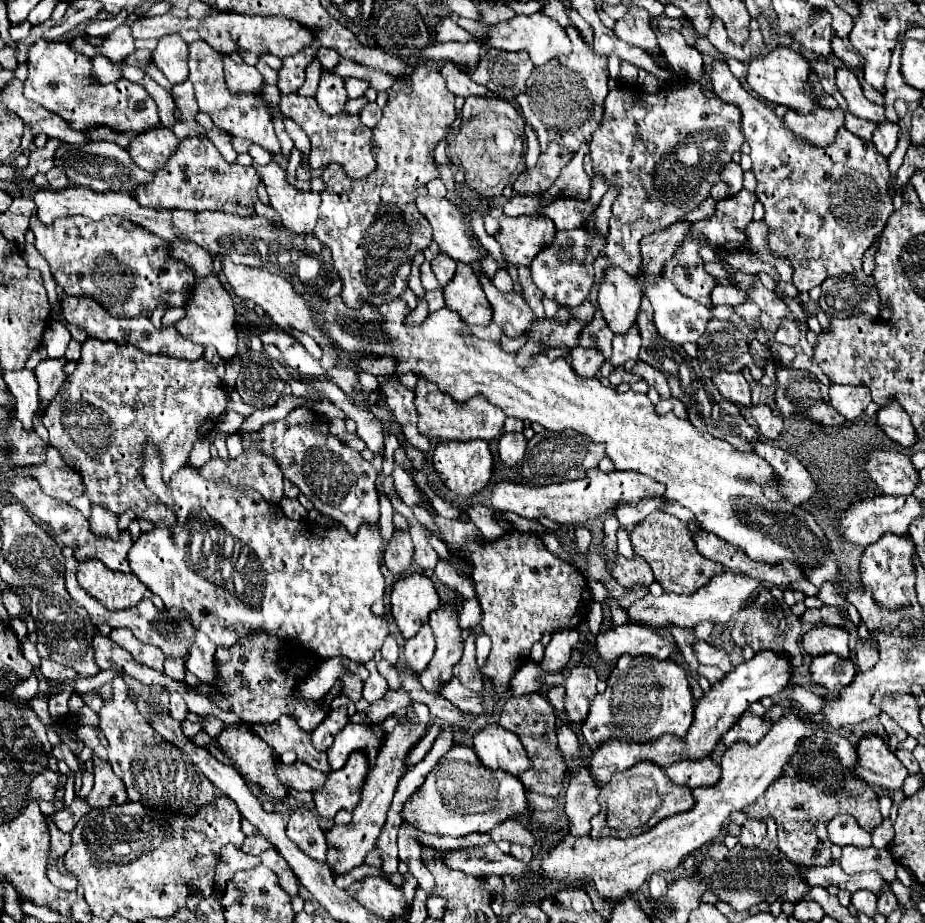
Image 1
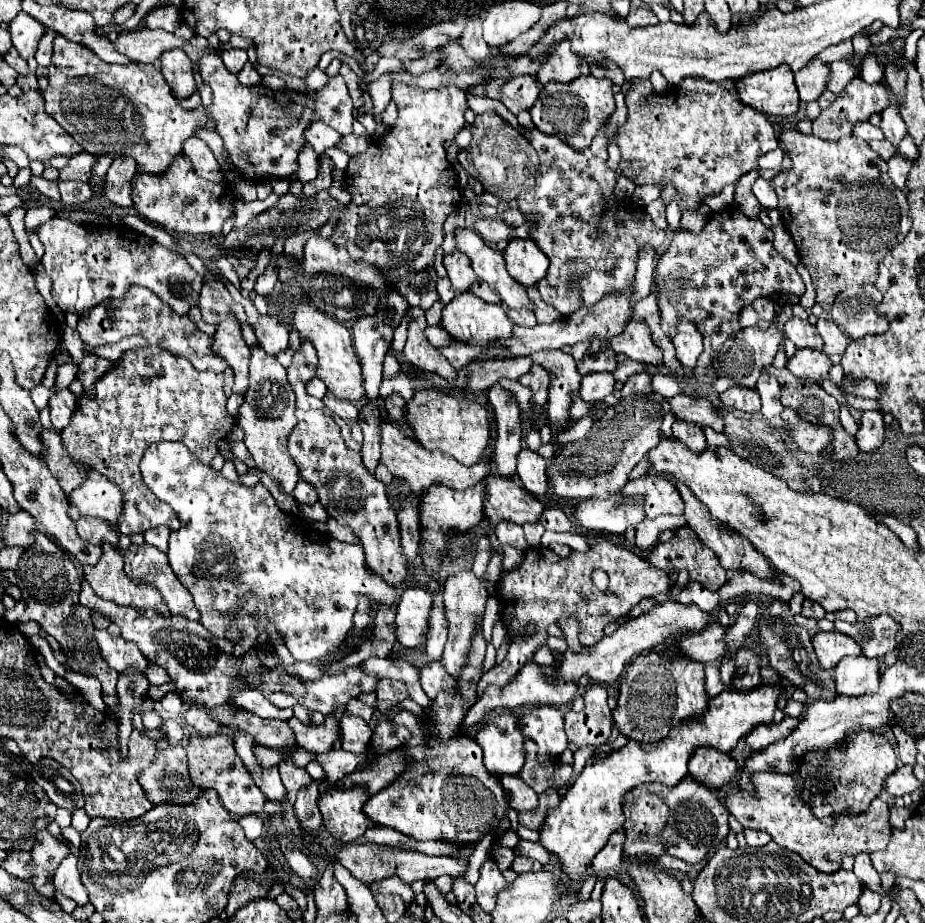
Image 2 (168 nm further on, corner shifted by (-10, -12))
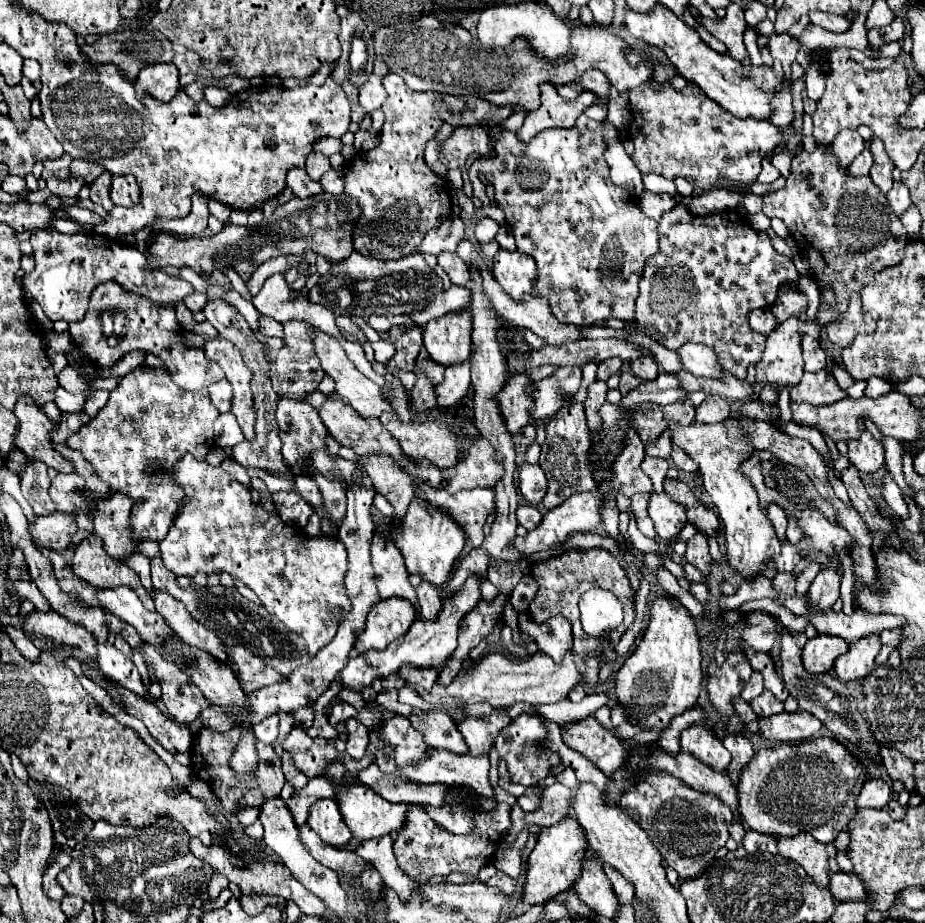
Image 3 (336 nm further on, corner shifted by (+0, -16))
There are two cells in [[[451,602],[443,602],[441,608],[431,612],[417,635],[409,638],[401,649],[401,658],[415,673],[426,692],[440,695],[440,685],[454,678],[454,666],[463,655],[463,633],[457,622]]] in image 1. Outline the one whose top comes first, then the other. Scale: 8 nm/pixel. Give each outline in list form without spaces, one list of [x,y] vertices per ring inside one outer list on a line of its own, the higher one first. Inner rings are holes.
[[[443,602],[441,608],[431,612],[428,616],[428,624],[431,625],[432,632],[436,643],[435,653],[431,659],[431,663],[427,668],[418,675],[419,682],[423,685],[426,692],[434,695],[440,695],[440,685],[447,683],[448,680],[454,678],[454,666],[459,663],[463,655],[464,640],[463,633],[457,622],[451,602]]]
[[[425,623],[417,635],[405,642],[401,649],[401,658],[418,676],[431,663],[435,648],[436,643],[431,625]]]

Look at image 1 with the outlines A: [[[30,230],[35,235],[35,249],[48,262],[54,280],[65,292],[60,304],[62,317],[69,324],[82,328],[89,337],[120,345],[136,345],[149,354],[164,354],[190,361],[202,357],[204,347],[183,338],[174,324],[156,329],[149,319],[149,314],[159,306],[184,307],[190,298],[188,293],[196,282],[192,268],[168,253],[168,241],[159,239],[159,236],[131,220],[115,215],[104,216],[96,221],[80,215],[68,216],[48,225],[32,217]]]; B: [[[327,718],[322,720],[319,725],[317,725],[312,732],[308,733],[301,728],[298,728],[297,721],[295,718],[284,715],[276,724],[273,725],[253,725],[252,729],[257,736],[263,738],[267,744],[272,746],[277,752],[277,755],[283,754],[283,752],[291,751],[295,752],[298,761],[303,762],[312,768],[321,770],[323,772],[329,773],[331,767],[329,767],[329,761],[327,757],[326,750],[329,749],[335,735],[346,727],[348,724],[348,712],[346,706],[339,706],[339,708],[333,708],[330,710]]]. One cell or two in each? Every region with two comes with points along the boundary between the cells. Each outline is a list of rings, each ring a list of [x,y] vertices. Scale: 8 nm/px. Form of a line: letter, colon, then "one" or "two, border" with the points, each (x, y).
A: two, border (64, 294), (92, 298), (113, 316), (131, 317), (141, 312), (148, 314)
B: two, border (310, 733), (311, 743), (318, 750), (325, 751)

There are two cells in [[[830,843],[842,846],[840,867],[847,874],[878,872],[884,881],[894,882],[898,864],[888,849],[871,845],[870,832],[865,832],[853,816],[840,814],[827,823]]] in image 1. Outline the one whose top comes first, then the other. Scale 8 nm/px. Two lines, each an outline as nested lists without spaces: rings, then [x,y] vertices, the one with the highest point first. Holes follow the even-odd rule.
[[[840,814],[827,823],[830,843],[842,847],[853,845],[861,849],[871,846],[870,832],[865,832],[853,816]]]
[[[853,845],[842,847],[843,854],[840,858],[840,867],[847,874],[860,872],[878,872],[884,881],[894,882],[898,864],[888,853],[888,849],[877,849],[874,846],[858,848]]]

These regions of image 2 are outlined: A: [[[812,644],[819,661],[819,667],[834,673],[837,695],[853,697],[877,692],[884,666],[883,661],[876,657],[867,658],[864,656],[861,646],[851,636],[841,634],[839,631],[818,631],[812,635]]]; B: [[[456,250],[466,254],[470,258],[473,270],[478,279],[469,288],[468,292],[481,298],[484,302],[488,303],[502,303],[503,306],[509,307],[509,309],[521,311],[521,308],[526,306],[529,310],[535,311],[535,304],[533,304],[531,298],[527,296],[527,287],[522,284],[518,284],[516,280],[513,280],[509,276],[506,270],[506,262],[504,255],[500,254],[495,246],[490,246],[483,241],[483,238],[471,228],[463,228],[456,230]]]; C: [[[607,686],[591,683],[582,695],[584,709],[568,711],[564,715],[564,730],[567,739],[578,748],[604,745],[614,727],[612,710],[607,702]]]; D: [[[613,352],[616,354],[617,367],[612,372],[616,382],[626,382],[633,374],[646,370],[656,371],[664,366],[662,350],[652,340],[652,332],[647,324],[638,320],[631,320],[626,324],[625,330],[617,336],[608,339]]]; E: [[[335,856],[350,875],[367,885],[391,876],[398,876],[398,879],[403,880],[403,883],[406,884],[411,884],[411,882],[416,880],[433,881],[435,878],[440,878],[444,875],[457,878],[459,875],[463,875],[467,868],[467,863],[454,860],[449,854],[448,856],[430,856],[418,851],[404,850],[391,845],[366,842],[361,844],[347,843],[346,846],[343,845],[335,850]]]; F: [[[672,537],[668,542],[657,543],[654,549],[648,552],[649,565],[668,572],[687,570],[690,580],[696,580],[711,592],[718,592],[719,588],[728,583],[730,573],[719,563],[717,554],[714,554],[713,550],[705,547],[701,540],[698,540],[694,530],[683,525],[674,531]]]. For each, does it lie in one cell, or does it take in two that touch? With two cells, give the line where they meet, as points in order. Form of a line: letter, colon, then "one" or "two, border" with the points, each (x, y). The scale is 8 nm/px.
A: two, border (862, 653), (845, 656), (834, 667), (833, 671)
B: two, border (477, 279), (484, 281), (496, 293), (501, 302)
C: one
D: two, border (616, 355), (625, 354), (630, 359), (642, 363), (647, 369)
E: one
F: one

